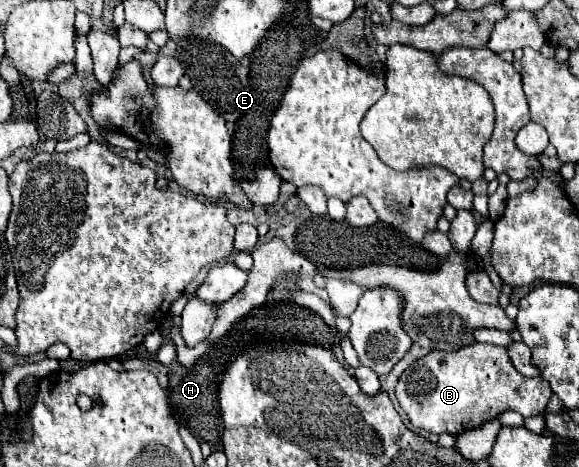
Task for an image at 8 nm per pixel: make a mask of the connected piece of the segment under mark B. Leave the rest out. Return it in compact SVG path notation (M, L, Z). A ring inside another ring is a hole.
M472 344L456 352L432 350L430 354L426 354L424 358L408 366L396 384L396 400L400 408L408 414L410 424L414 428L434 432L434 434L448 432L452 436L462 434L464 430L470 430L472 426L480 426L480 422L488 422L488 418L498 418L506 410L516 410L526 418L534 414L544 414L550 396L552 396L552 390L546 380L524 378L512 366L508 348L496 346L496 344Z

